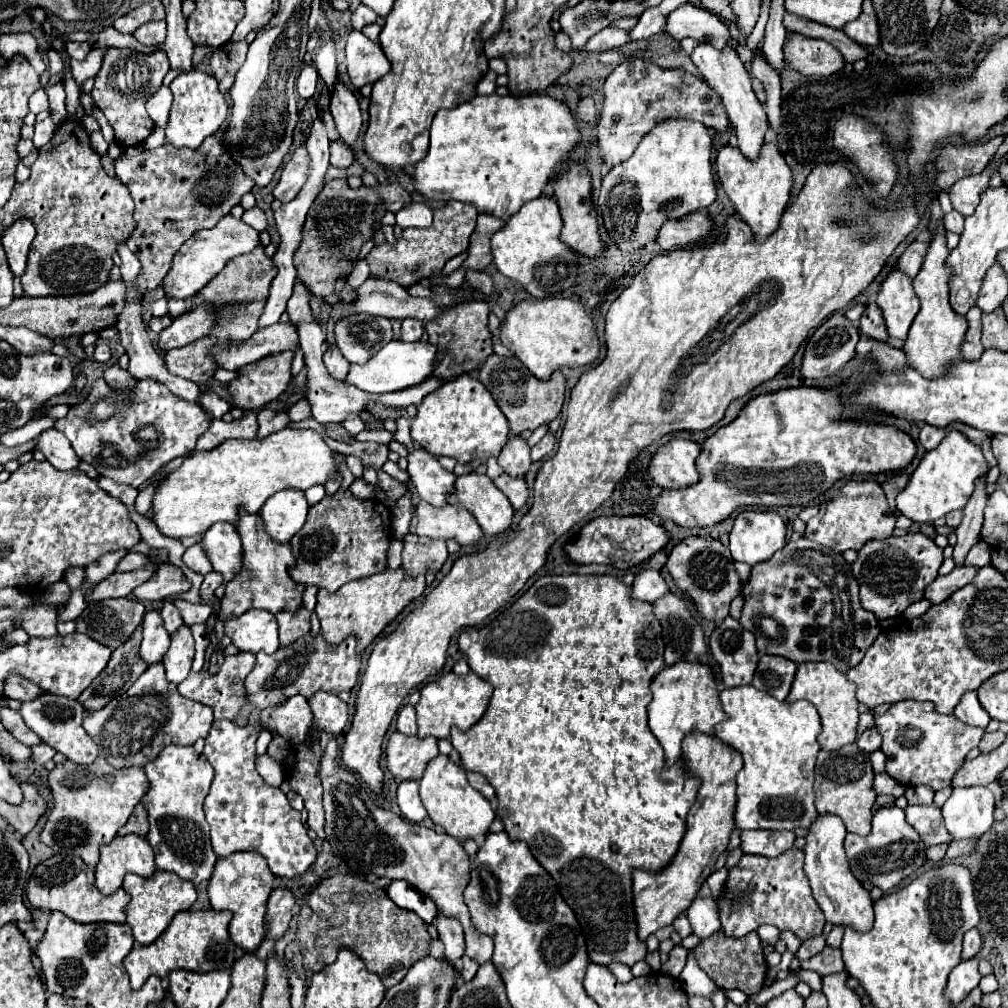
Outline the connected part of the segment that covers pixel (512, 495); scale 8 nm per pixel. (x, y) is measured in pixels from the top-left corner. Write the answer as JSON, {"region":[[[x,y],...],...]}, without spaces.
{"region":[[[503,473],[503,475],[499,475],[493,483],[507,495],[507,499],[509,499],[511,505],[513,505],[513,509],[519,509],[519,507],[523,507],[523,505],[527,503],[529,491],[527,491],[527,485],[525,485],[523,479],[511,477],[511,475]]]}

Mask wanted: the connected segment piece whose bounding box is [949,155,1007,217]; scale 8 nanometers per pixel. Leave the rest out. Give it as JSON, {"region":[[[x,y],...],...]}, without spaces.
{"region":[[[1007,155],[995,159],[993,163],[989,163],[981,173],[977,175],[969,175],[959,179],[951,189],[949,189],[949,197],[953,203],[953,209],[959,211],[963,217],[971,215],[975,211],[975,207],[979,205],[979,197],[981,193],[989,187],[991,177],[999,171],[999,165],[1007,161]]]}

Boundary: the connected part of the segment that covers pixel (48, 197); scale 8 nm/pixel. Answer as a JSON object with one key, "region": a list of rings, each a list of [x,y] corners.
{"region":[[[65,121],[59,125],[53,139],[39,149],[39,157],[31,165],[31,177],[13,187],[11,199],[5,205],[19,205],[21,215],[29,217],[37,229],[29,249],[27,269],[21,277],[23,291],[29,297],[95,291],[101,283],[109,281],[109,269],[113,267],[111,255],[117,251],[117,243],[127,241],[133,231],[133,199],[129,189],[117,177],[105,173],[99,153],[91,149],[89,135],[79,121]]]}

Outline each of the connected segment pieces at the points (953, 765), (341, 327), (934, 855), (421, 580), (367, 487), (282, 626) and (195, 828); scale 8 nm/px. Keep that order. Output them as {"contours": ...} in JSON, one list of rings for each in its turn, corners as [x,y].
{"contours":[[[[899,701],[889,707],[887,713],[875,717],[875,729],[881,733],[881,751],[889,757],[885,763],[887,775],[897,779],[905,787],[927,785],[933,791],[951,785],[953,775],[961,769],[965,755],[979,745],[985,729],[969,727],[955,719],[955,715],[943,715],[935,711],[927,701]]],[[[365,313],[337,319],[333,333],[341,355],[351,363],[365,363],[369,355],[375,355],[393,339],[391,323],[387,319]]],[[[942,843],[927,848],[926,855],[928,860],[933,862],[942,861],[943,858],[945,857],[948,846],[949,846],[948,843]]],[[[403,567],[399,569],[385,569],[377,575],[349,581],[345,587],[341,587],[335,593],[329,593],[325,589],[317,591],[317,607],[315,613],[321,621],[321,631],[325,635],[325,641],[329,643],[341,643],[347,635],[357,635],[357,649],[363,651],[383,629],[387,623],[391,623],[407,603],[411,603],[415,597],[419,597],[425,589],[425,575],[409,577]]],[[[357,477],[353,483],[351,483],[351,493],[359,499],[373,499],[375,497],[375,489],[371,483],[367,483],[363,477]]],[[[305,605],[297,607],[297,611],[279,611],[277,615],[277,623],[279,623],[279,639],[281,645],[289,645],[295,639],[299,639],[301,635],[305,635],[311,629],[309,623],[309,611],[305,609]]],[[[169,745],[157,759],[149,761],[143,771],[149,779],[149,789],[141,799],[149,819],[149,833],[145,839],[155,851],[155,865],[199,885],[211,877],[217,861],[209,847],[209,825],[203,815],[203,799],[213,781],[213,769],[193,747]]]]}

